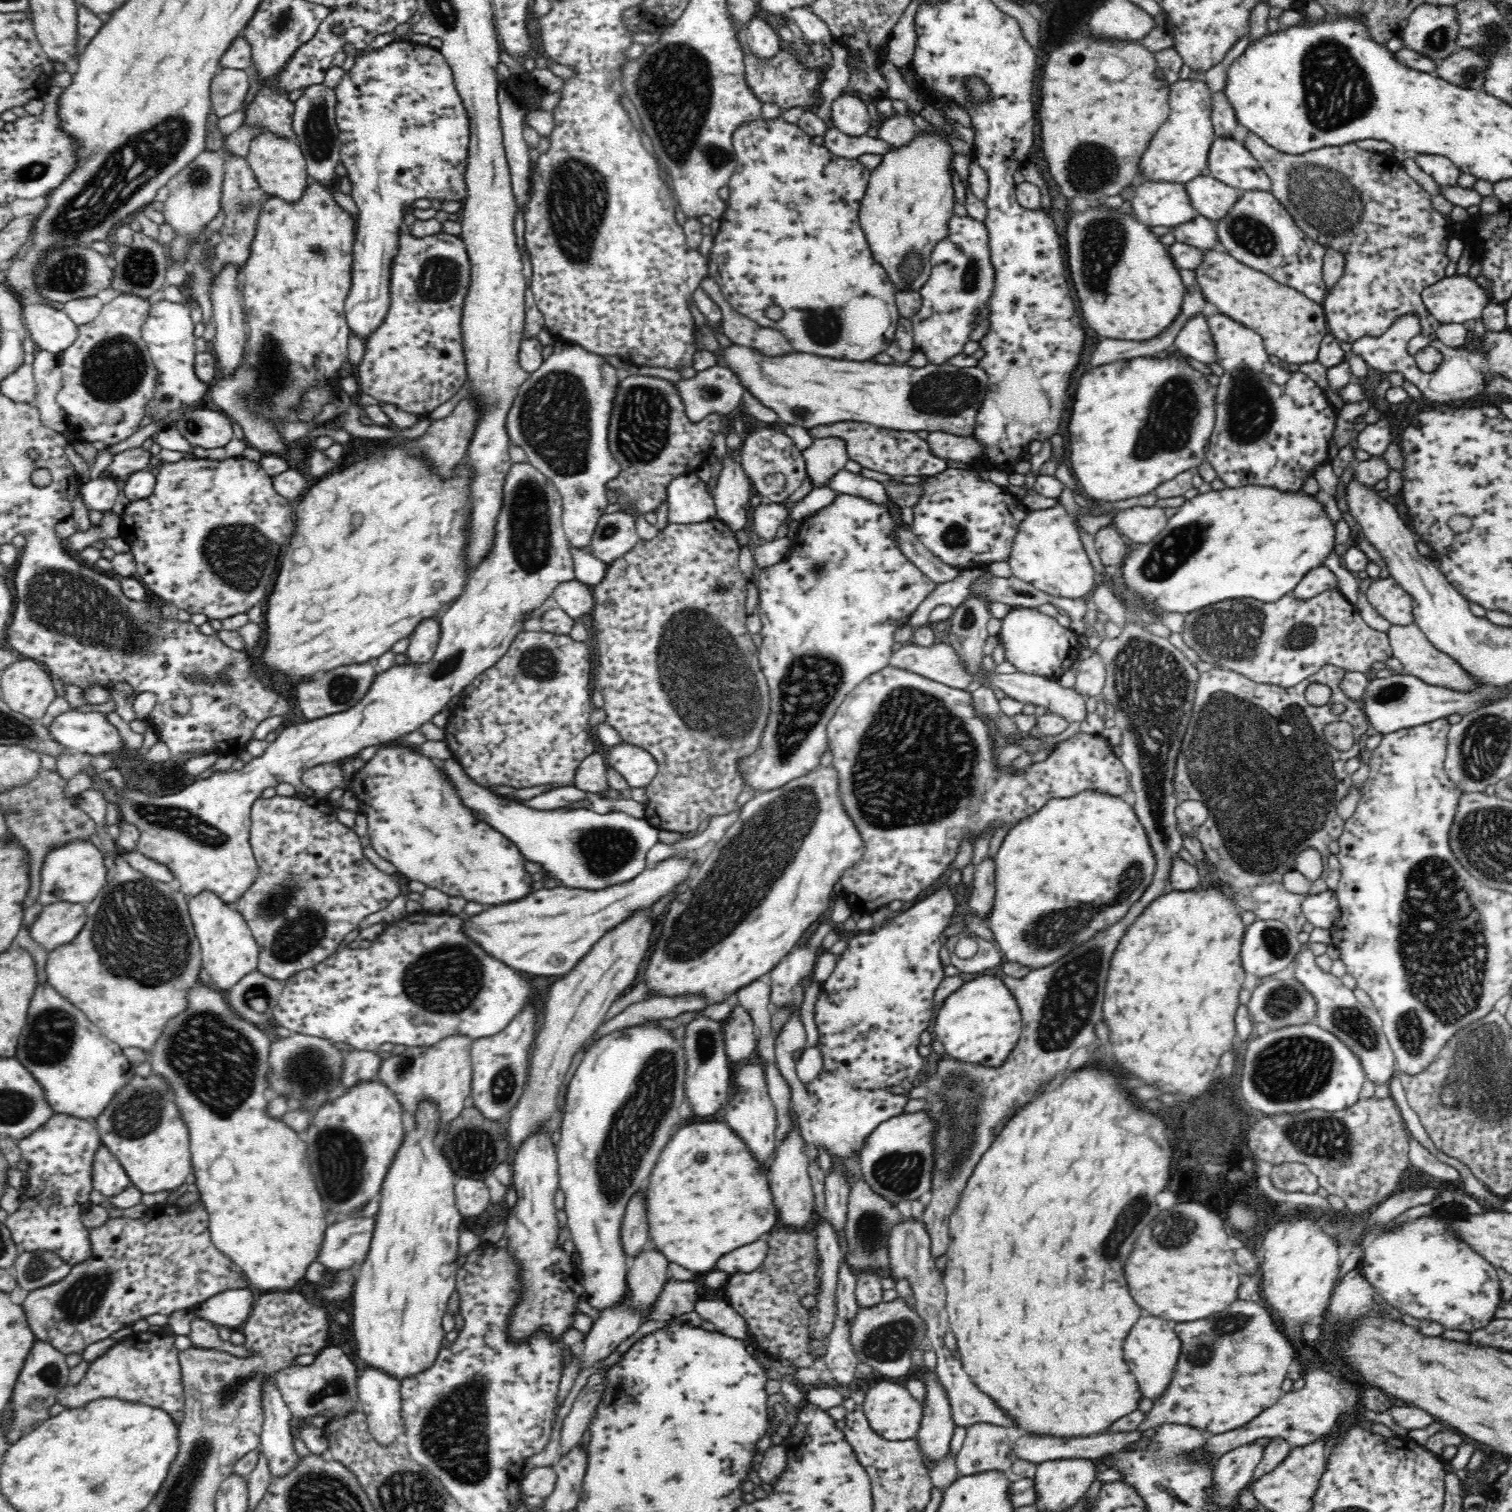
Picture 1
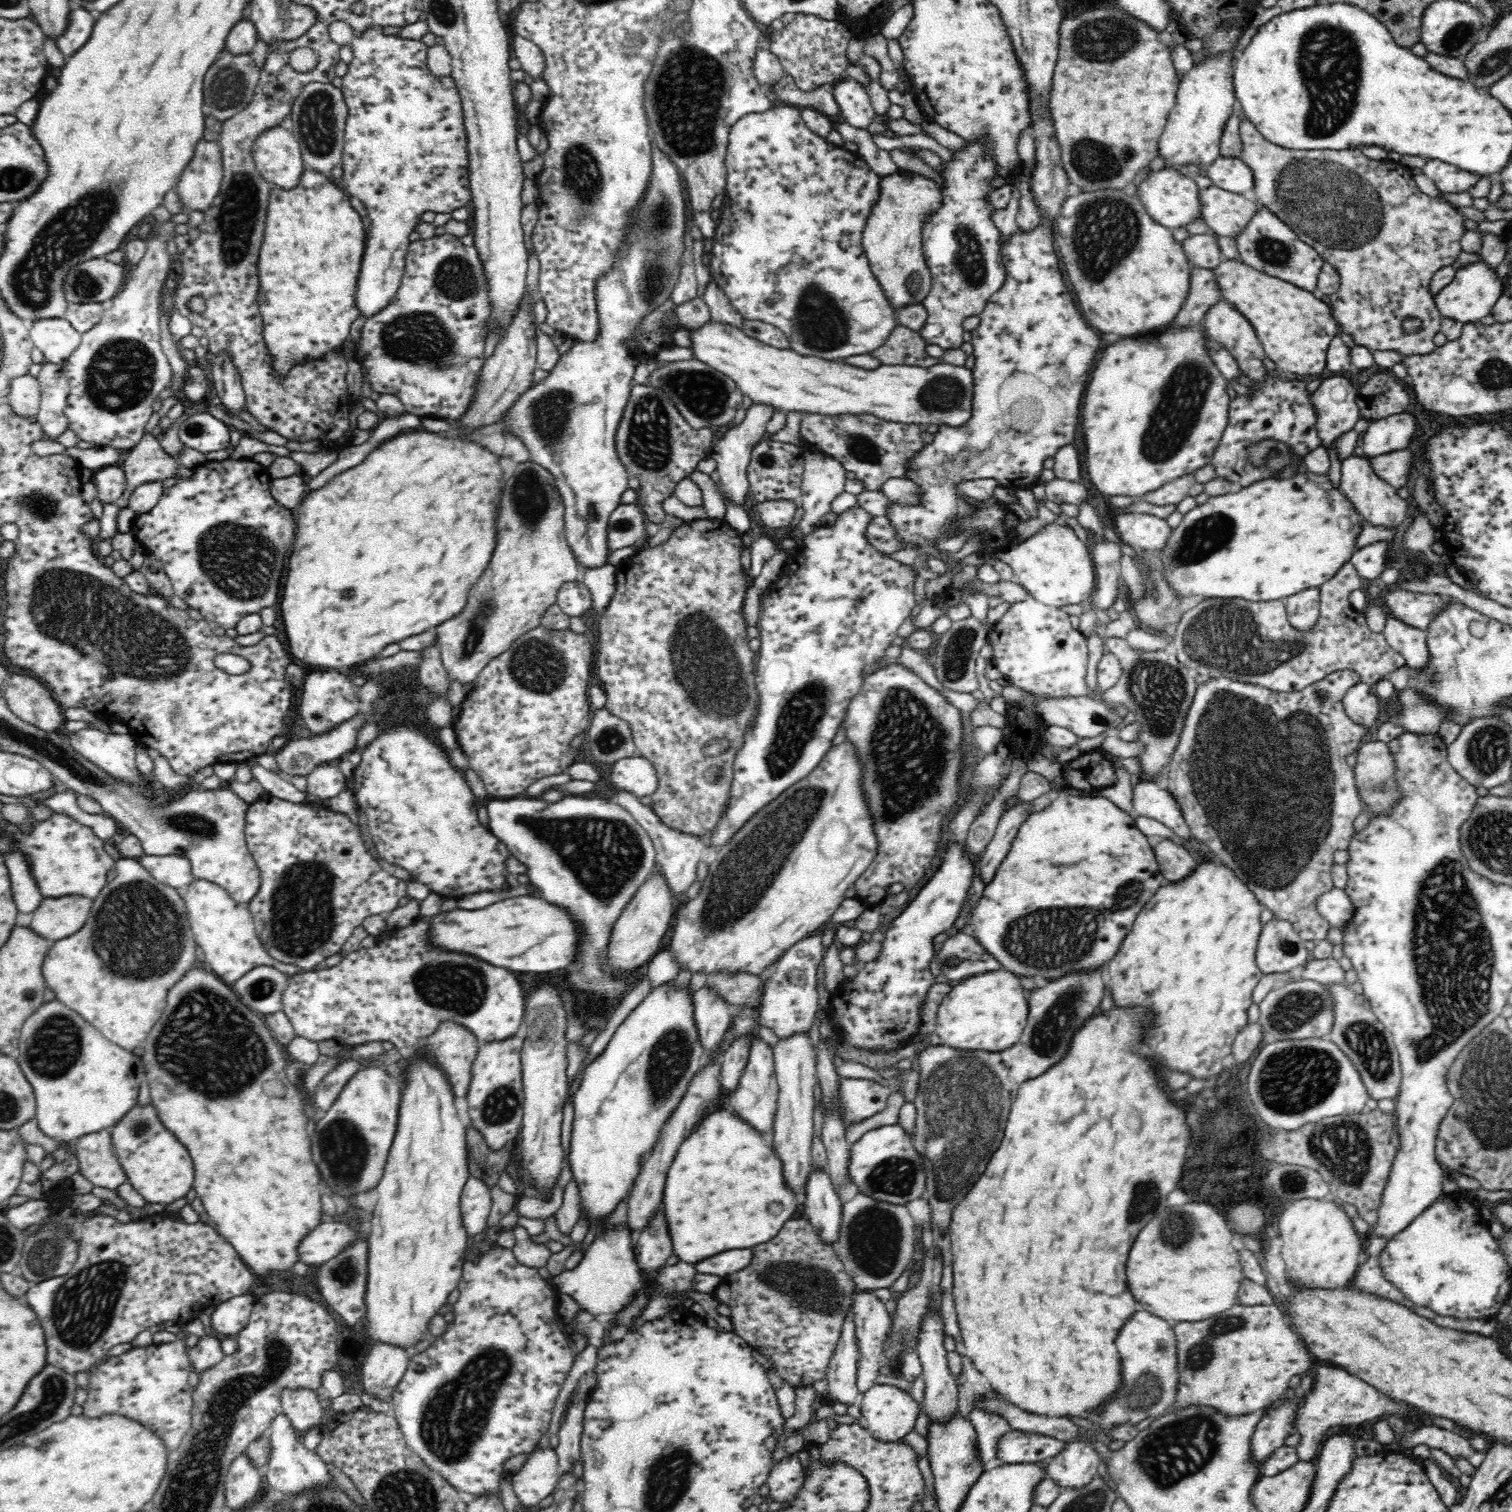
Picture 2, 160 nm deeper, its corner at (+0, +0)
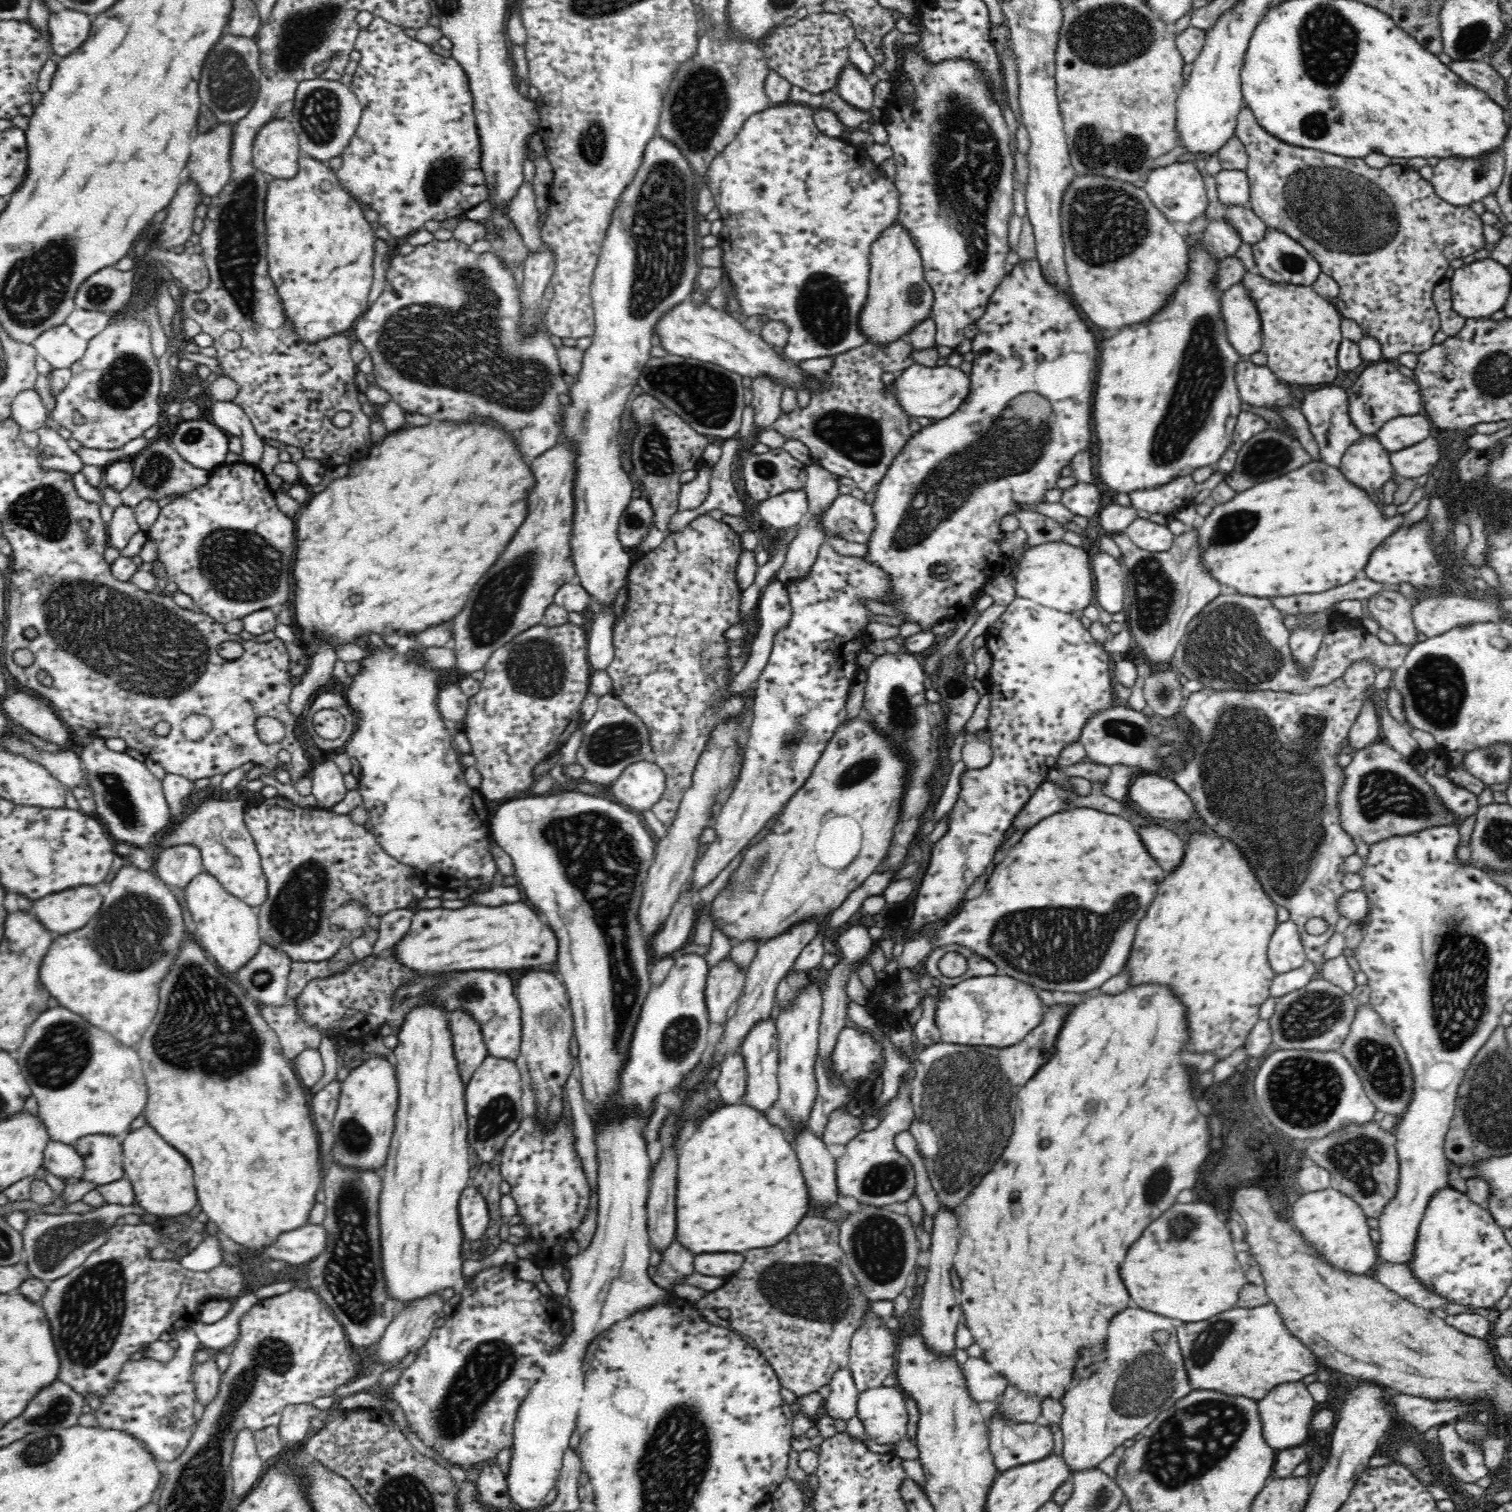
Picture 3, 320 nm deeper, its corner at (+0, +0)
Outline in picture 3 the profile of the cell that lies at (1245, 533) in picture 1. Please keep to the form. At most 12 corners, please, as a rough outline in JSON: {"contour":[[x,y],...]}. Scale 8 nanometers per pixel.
{"contour":[[1311,460],[1198,520],[1201,558],[1253,597],[1354,582],[1385,517]]}

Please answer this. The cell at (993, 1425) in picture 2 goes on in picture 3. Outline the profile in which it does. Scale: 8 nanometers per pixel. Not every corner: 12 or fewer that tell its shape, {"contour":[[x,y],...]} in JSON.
{"contour":[[1008,1384],[997,1412],[1014,1422],[1042,1421],[1042,1398]]}

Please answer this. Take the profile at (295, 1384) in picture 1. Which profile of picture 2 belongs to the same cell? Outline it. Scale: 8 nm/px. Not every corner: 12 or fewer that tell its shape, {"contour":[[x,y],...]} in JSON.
{"contour":[[283,1390],[282,1414],[296,1430],[319,1426],[326,1414],[318,1392]]}

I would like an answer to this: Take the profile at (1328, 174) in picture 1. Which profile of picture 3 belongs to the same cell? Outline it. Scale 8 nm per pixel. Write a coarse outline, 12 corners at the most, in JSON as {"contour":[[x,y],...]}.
{"contour":[[1248,106],[1249,206],[1382,345],[1440,331],[1485,248],[1419,171],[1284,142]]}

